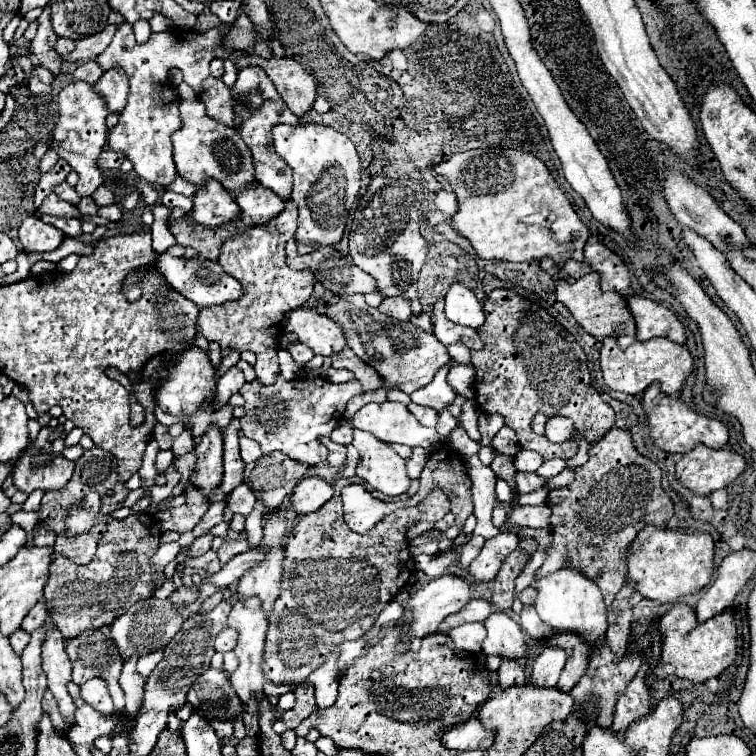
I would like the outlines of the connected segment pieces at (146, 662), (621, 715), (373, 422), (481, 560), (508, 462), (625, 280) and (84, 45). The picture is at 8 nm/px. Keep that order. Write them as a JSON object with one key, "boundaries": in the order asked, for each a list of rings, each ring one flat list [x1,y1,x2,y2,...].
{"boundaries":[[[154,651,154,653,148,653,146,657,140,657,138,659,138,673,146,679,154,671,154,667,158,665,160,659,162,659,162,651]],[[644,659,636,677,632,679,632,683,624,691,624,695,620,695,620,699,616,703,612,731,620,733,622,729,628,727,630,721,636,721,638,717,644,717,650,711,650,693,648,693,648,687,646,687,648,667,650,667,650,661]],[[392,401,364,405,354,415,354,427,372,433,384,443,402,443,410,447,424,447,428,451,444,441,436,429,422,429,406,405]],[[500,531,496,537,488,539,480,555,470,563,470,575,474,581,490,581,496,577,502,561,518,545,518,535,512,531]],[[494,451,494,459,492,459,490,467,492,467,492,471,494,471,494,473,496,473,500,479,504,479,504,481,506,481,506,483,512,487,512,491,514,492,512,504,518,504,517,491,514,489,514,487,516,487,516,481,514,481,516,469,512,467,512,457,508,457,508,455,502,455,502,453]],[[590,237,584,247,584,265,582,267,590,267,590,271,596,271,602,275,600,285,604,291,628,293,628,289,630,289,628,267,616,253,612,253,596,237]],[[106,25,100,33,92,35,92,37,86,37,86,39,80,39,76,41,76,49,64,57,68,61,80,61,80,59,94,59,96,55,100,55,112,41,114,37,114,31,116,31,118,25]]]}

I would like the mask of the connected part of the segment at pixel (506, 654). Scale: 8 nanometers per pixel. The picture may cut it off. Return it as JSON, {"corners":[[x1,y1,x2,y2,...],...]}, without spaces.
{"corners":[[506,611,490,613,484,625,488,635,482,643,482,651,486,655,500,655,502,659,520,659,524,655,524,631]]}

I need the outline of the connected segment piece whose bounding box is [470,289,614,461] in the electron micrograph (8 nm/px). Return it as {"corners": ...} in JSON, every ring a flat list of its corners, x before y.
{"corners":[[494,289,486,297,484,315,486,315,486,321,478,329,478,335,484,341,484,349,470,351,472,365,476,367,476,375,474,375,476,403,484,413,500,413,506,419,506,425,516,431,518,443,522,449,536,451,538,455,542,455,544,461,554,459,554,457,570,459,578,453,576,441,550,443,544,435,536,435,530,427,536,413,544,413,546,417,552,417,552,415,570,417,576,429,586,437,588,443,596,443,598,439,602,439,606,431,614,427,614,411,608,403,602,401,596,387,592,385,584,349,540,303,530,301,512,289]]}

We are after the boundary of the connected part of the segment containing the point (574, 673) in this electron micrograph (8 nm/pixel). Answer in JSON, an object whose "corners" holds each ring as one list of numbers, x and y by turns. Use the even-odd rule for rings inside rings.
{"corners":[[554,631,546,641,548,641,548,645,562,645,562,649,566,649,568,659,566,659,566,665,562,669,558,689,570,691,580,681,580,677,586,673,592,647,580,635,562,633,562,631]]}

